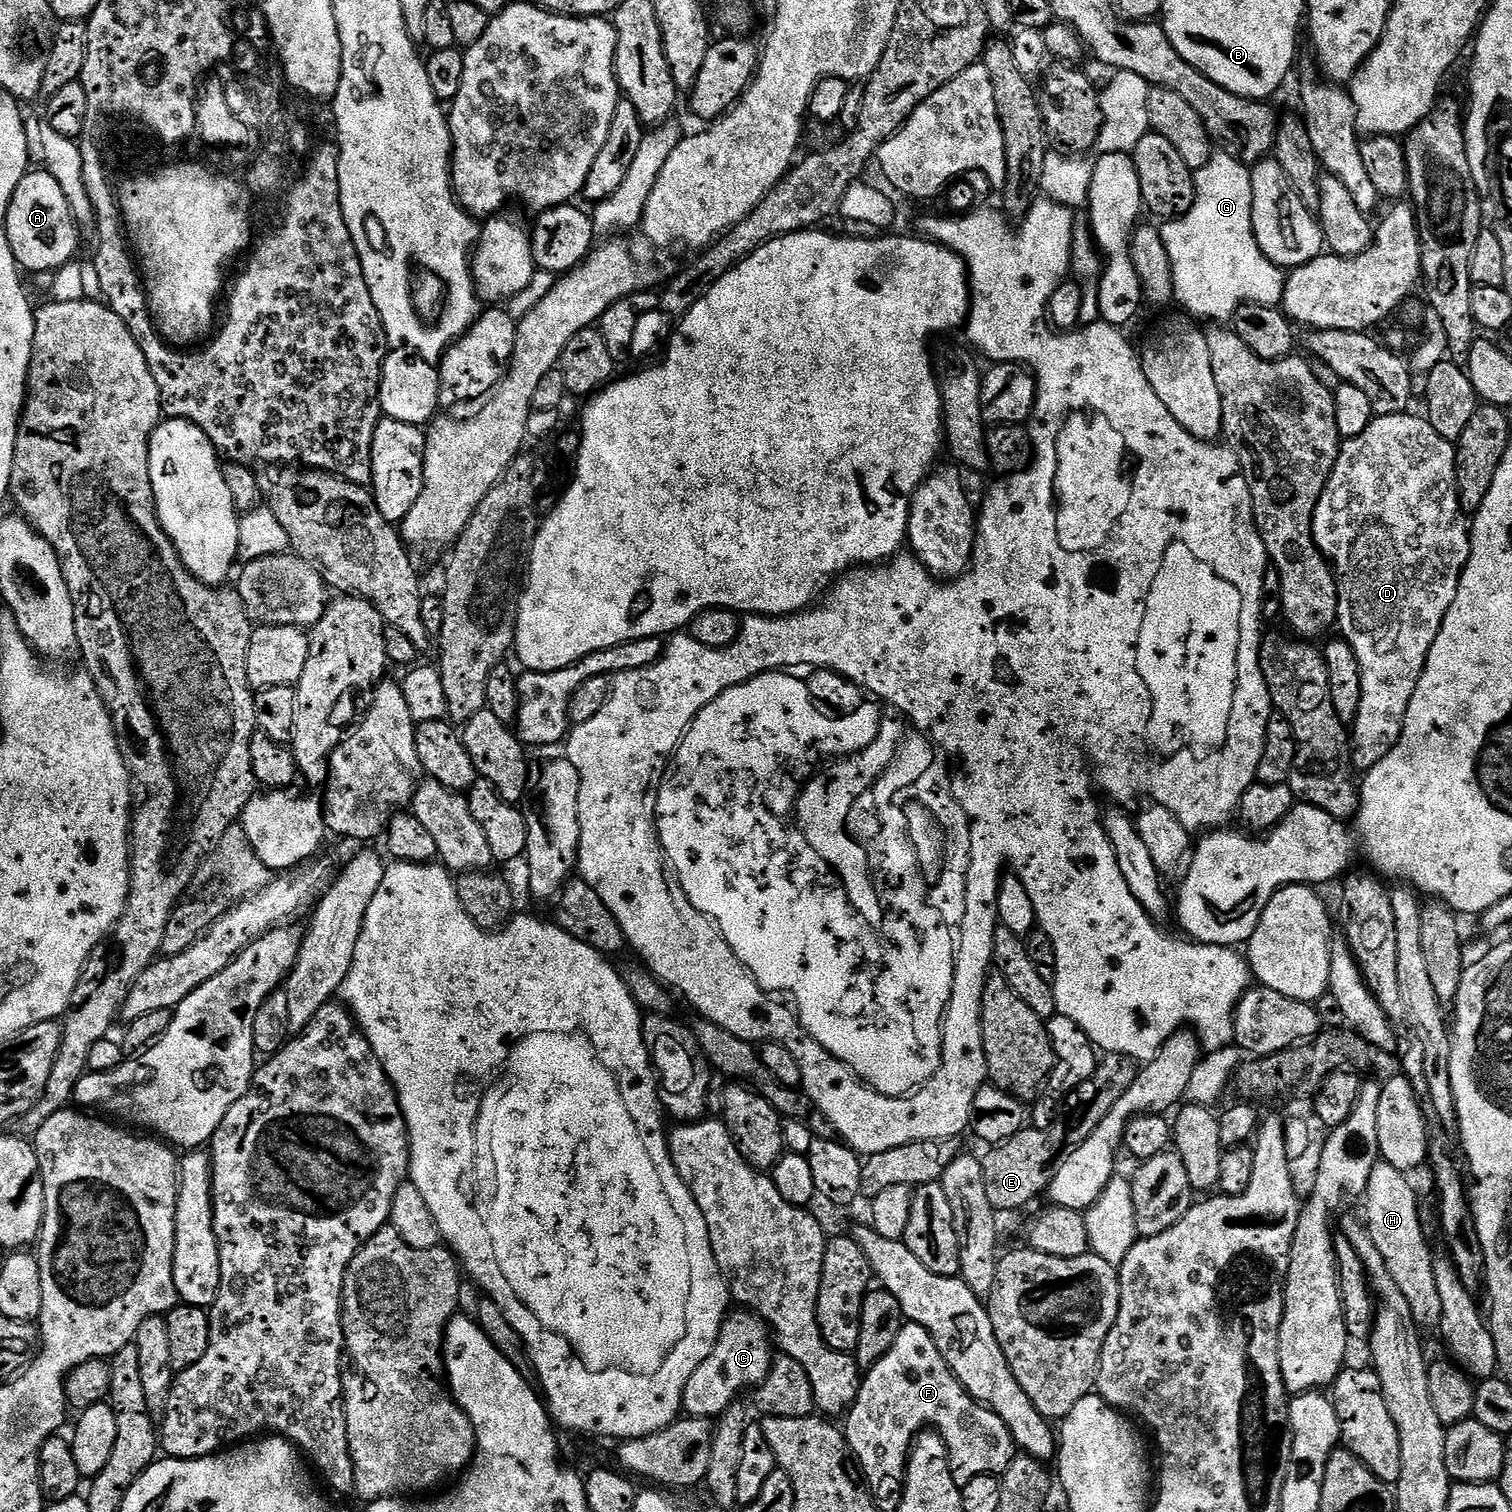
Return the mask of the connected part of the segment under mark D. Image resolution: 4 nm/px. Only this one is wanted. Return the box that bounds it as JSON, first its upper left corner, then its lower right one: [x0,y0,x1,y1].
[1312,415,1470,770]

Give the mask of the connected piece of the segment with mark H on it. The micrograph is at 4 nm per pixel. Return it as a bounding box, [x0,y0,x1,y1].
[1364,1162,1442,1329]

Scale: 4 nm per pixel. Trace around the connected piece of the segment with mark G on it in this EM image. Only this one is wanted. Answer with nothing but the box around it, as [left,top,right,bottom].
[1160,150,1285,322]

